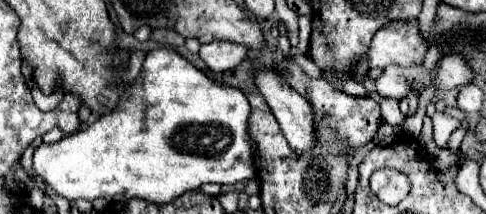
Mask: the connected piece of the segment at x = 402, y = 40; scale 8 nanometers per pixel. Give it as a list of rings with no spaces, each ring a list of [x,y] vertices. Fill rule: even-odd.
[[[418,20],[390,22],[376,32],[368,48],[370,68],[386,68],[390,64],[414,66],[422,64],[428,46],[418,30]]]

